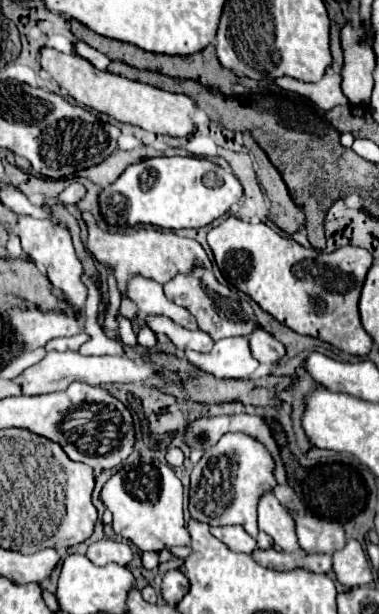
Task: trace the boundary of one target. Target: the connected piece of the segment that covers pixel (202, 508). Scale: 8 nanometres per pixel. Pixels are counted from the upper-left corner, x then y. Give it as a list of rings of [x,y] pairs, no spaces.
[[[243,433],[223,435],[219,439],[219,443],[209,447],[203,453],[203,457],[199,459],[199,463],[193,467],[191,491],[189,491],[191,517],[197,521],[203,521],[203,523],[209,523],[213,527],[217,527],[217,525],[243,525],[245,531],[255,537],[259,533],[257,531],[257,503],[265,491],[273,491],[273,487],[277,485],[271,471],[273,471],[273,459],[271,459],[269,451],[259,441],[255,441],[253,437],[243,435]]]

